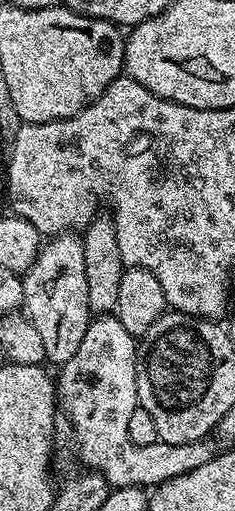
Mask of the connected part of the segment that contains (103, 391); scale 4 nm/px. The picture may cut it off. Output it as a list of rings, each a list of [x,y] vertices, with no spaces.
[[[102,313],[91,318],[88,333],[84,333],[84,341],[80,341],[80,349],[76,349],[72,361],[61,364],[59,371],[62,372],[56,375],[56,403],[74,430],[78,455],[87,463],[87,468],[103,475],[111,488],[153,489],[172,477],[180,477],[200,465],[208,465],[216,454],[215,444],[209,438],[184,445],[159,441],[140,447],[128,437],[132,409],[139,407],[137,364],[138,343],[135,335],[120,325],[113,313]]]

